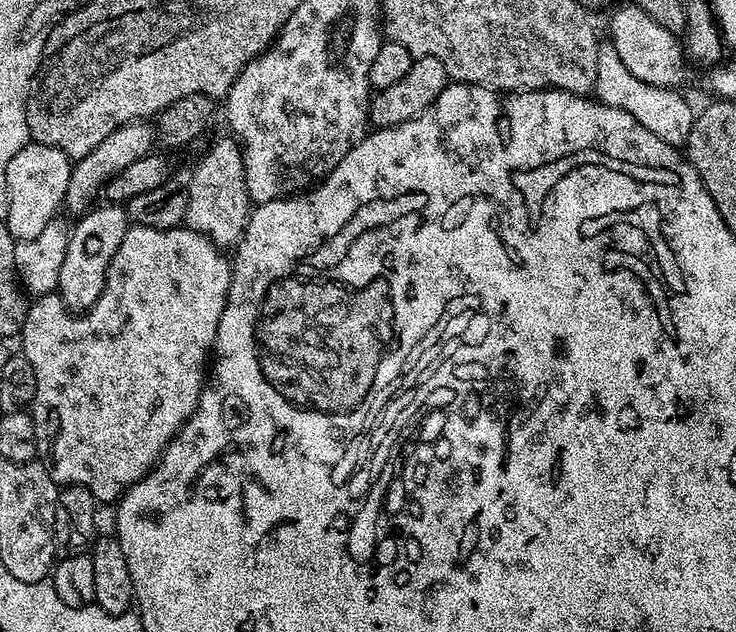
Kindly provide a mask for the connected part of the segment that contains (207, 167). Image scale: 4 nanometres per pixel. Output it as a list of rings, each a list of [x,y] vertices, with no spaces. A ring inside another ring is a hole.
[[[227,139],[218,141],[201,158],[200,165],[190,175],[188,209],[184,215],[184,224],[187,227],[207,236],[221,250],[231,249],[244,235],[244,227],[248,224],[250,215],[244,153],[235,139]]]

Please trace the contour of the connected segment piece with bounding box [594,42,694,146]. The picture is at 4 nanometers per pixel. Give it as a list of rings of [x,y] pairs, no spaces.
[[[604,42],[600,45],[598,54],[598,72],[596,74],[595,99],[606,106],[614,106],[618,110],[626,110],[630,118],[634,118],[650,134],[658,134],[662,142],[673,146],[687,145],[690,126],[694,115],[691,108],[682,97],[679,96],[675,87],[659,88],[650,82],[642,82],[626,70],[622,58],[618,58],[618,50],[612,48],[611,43]]]

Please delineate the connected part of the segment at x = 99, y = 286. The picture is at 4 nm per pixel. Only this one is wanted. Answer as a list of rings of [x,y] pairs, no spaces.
[[[120,206],[93,207],[83,213],[76,225],[71,225],[68,233],[68,245],[62,260],[58,294],[64,304],[76,314],[83,314],[93,308],[103,294],[110,262],[122,246],[124,235],[128,233],[130,221],[127,211]]]

